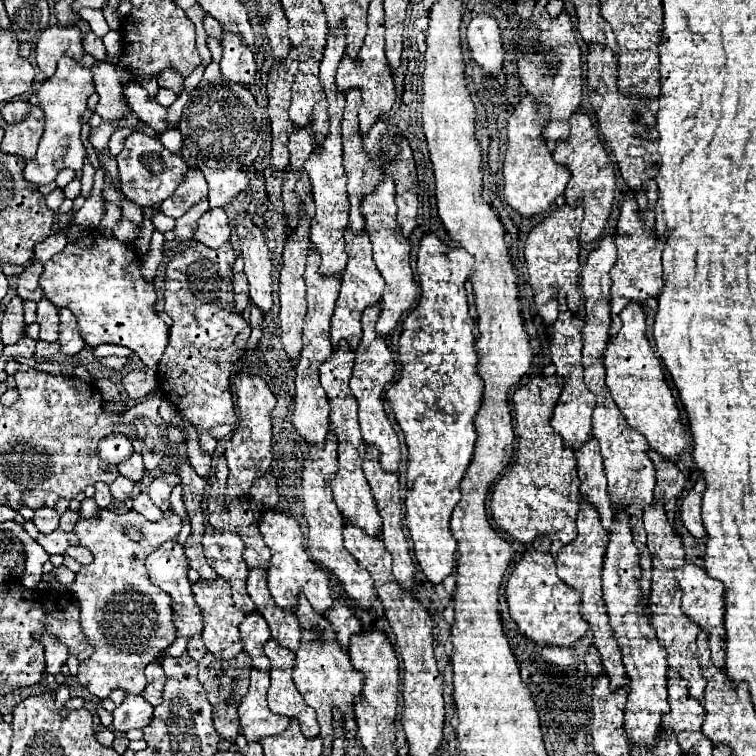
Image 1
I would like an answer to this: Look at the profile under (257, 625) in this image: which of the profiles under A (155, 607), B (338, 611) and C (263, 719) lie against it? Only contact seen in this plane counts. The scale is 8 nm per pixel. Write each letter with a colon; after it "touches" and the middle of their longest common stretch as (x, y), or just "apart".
A: apart
B: apart
C: touches (260, 670)

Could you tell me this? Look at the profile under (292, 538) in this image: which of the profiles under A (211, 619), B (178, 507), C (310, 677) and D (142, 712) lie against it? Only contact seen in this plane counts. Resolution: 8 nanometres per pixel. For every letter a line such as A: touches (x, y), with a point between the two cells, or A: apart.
A: apart
B: apart
C: touches (309, 603)
D: apart

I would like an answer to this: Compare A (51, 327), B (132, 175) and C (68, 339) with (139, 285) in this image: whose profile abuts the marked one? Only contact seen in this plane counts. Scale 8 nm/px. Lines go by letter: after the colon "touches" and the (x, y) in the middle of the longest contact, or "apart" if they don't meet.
A: touches (51, 301)
B: apart
C: touches (76, 322)

